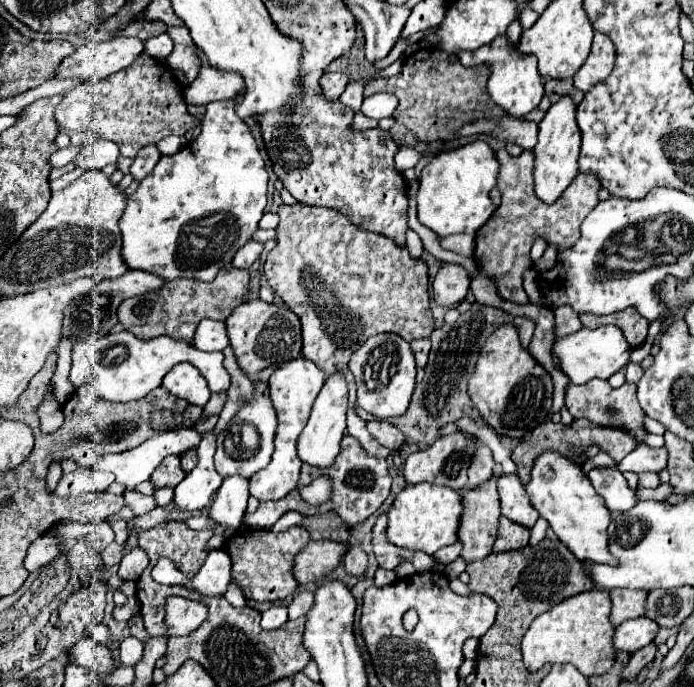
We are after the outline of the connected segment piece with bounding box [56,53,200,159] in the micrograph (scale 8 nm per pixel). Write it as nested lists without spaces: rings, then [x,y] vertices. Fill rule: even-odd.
[[[142,53],[140,59],[136,59],[128,69],[122,69],[120,73],[114,73],[102,81],[86,81],[82,85],[74,87],[70,93],[66,93],[66,97],[62,99],[62,103],[56,109],[56,121],[64,129],[94,131],[102,139],[114,141],[120,147],[120,153],[130,159],[134,159],[136,153],[146,145],[152,145],[152,143],[156,145],[160,139],[164,139],[168,135],[184,135],[194,125],[200,125],[200,119],[196,119],[188,113],[184,97],[182,97],[182,87],[176,81],[176,77],[172,77],[170,67],[152,59],[146,53]]]

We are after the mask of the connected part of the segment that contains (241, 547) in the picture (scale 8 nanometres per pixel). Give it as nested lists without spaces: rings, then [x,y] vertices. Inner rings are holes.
[[[290,527],[284,533],[272,533],[266,529],[240,529],[232,541],[226,541],[224,549],[232,557],[232,575],[248,599],[278,601],[292,595],[300,585],[294,577],[294,557],[308,543],[310,533],[304,527]]]

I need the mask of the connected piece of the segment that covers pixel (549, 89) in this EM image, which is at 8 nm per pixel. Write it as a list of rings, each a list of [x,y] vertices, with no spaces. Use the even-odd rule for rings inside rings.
[[[550,79],[544,87],[546,87],[546,95],[552,103],[556,103],[562,95],[572,95],[572,99],[576,103],[580,103],[582,97],[584,97],[584,93],[574,87],[572,79]]]

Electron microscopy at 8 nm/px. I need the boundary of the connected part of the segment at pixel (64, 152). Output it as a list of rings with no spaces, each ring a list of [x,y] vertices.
[[[70,145],[70,147],[66,147],[66,149],[58,149],[56,153],[52,153],[52,157],[48,159],[48,163],[50,163],[52,169],[64,167],[66,163],[70,163],[70,161],[76,157],[78,151],[80,151],[80,147],[76,147],[76,145]]]

